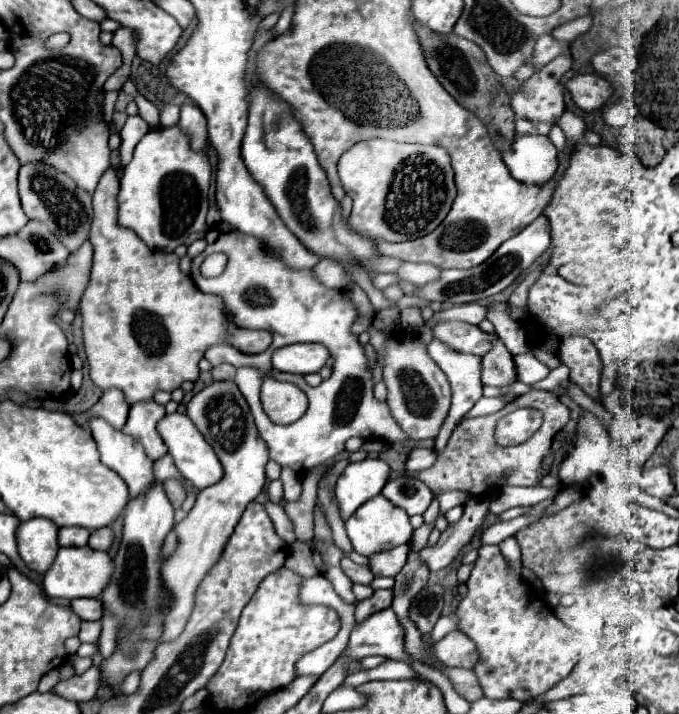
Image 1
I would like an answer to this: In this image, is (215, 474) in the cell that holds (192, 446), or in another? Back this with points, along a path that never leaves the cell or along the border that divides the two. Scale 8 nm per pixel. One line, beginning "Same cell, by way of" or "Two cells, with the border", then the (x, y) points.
Same cell, by way of (202, 462)

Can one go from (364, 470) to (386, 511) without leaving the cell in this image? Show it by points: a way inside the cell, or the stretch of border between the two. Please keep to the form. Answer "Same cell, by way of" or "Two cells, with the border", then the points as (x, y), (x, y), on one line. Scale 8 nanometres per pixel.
Two cells, with the border (345, 523), (362, 504), (365, 504), (368, 500), (381, 493)

